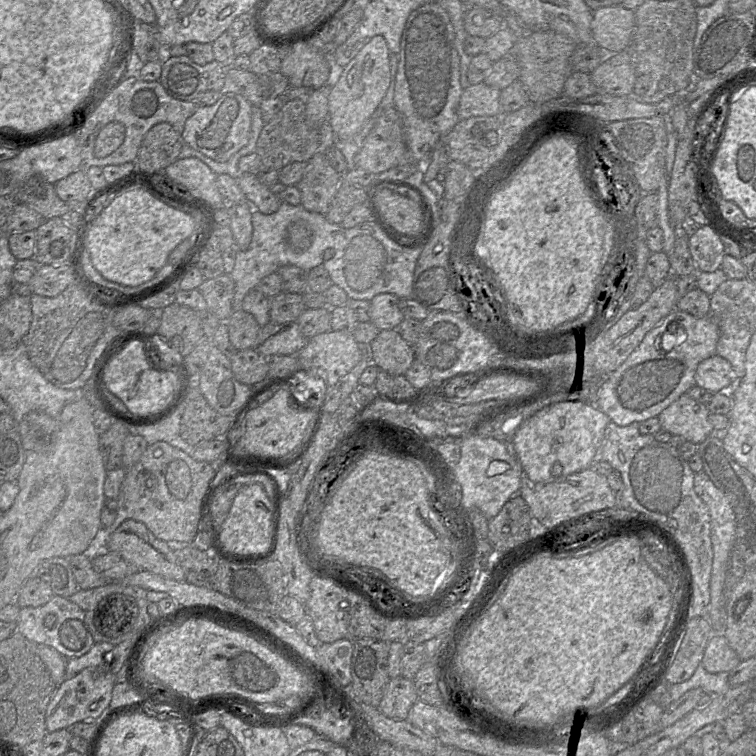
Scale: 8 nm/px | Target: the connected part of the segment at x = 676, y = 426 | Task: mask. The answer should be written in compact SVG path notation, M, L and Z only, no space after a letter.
M685 393L657 417L661 429L698 445L713 432L714 428L708 420L709 414L707 405L697 402Z

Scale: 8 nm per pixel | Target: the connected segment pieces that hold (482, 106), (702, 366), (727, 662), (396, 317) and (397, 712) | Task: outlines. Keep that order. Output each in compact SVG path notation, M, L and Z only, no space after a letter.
M484 82L470 85L463 90L458 104L459 120L477 116L502 116L500 93L500 89L493 88Z
M714 355L700 362L696 368L695 385L711 393L728 392L736 383L732 383L732 370L729 362Z
M714 634L708 641L701 665L710 673L729 672L741 662L723 634Z
M390 293L375 296L370 302L370 322L379 330L397 329L405 319L399 309L399 300Z
M403 676L390 679L378 709L387 717L395 720L406 720L408 713L418 695L411 679Z

